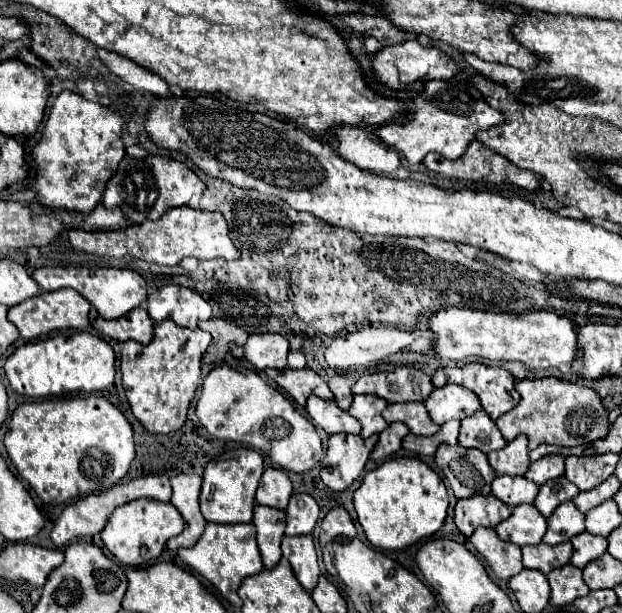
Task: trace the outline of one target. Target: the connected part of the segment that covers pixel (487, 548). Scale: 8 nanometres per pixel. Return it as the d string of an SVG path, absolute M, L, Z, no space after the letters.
M478 527L470 537L474 549L486 559L498 579L508 581L516 573L524 569L522 565L522 551L518 545L502 541L494 529Z

